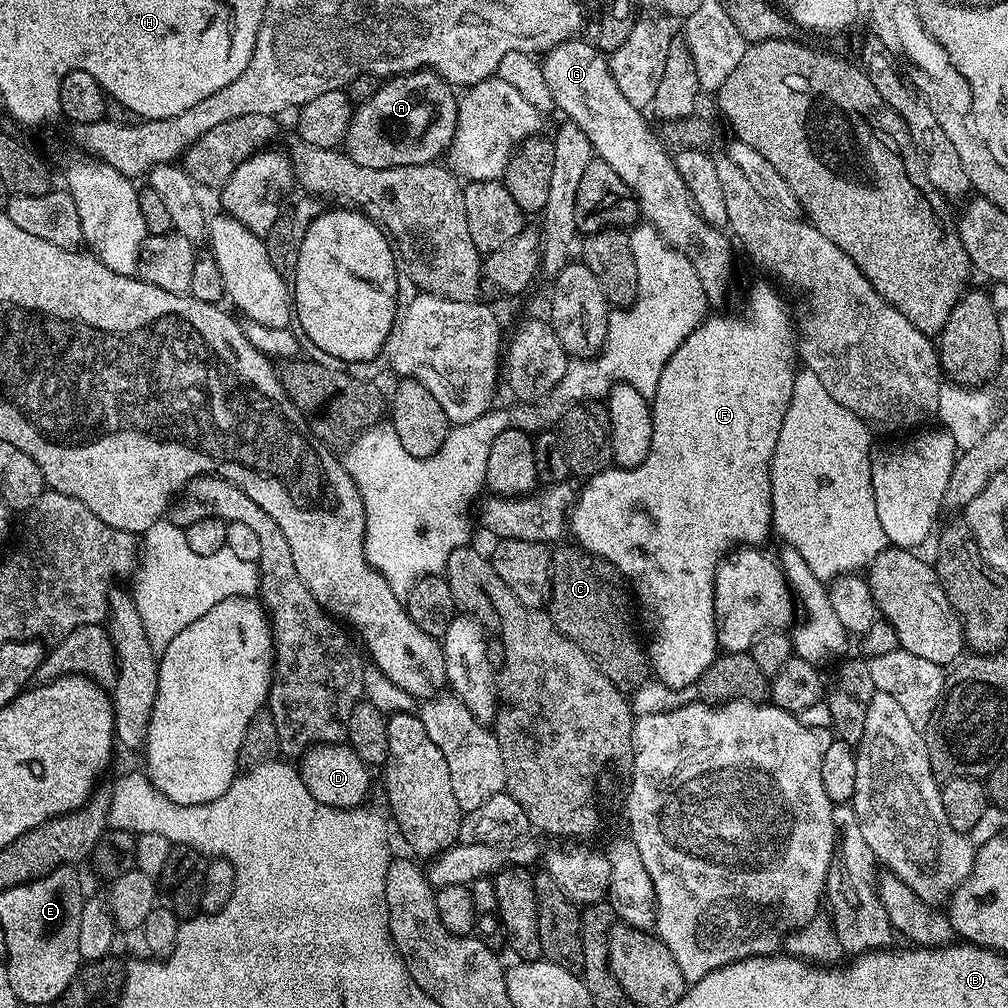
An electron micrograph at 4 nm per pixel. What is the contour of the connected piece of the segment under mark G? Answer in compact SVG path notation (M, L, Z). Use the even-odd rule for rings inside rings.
M584 38L564 40L548 49L542 56L546 83L553 95L557 109L565 112L567 119L576 124L592 143L593 153L604 160L630 186L640 203L640 215L660 231L662 238L674 250L678 250L694 266L702 282L702 290L709 301L716 299L728 288L728 263L732 260L729 237L721 229L711 228L692 203L686 182L676 169L676 161L661 137L652 133L644 121L645 113L626 102L618 82L614 82L608 68L609 57Z

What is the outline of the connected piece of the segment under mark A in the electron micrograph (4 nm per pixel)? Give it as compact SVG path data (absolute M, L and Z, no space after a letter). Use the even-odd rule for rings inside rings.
M431 70L406 72L385 79L372 98L353 111L346 154L358 166L389 168L439 161L456 136L458 96L453 85Z

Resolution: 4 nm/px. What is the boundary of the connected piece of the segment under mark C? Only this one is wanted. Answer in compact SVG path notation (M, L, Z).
M571 547L552 552L552 595L546 605L548 617L560 633L600 667L610 682L617 686L637 686L647 681L650 676L648 653L632 629L625 577L600 556Z

